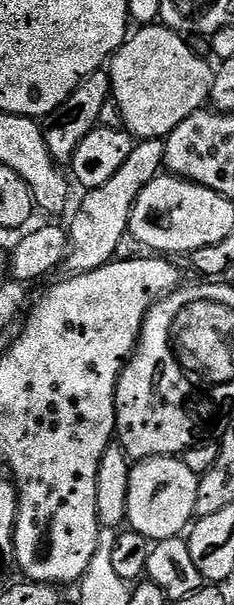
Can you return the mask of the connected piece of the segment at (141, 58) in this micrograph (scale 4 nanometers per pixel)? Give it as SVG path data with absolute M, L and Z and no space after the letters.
M141 26L136 29L126 39L125 43L121 45L121 49L118 52L113 53L111 59L107 64L107 73L110 80L111 100L114 104L117 103L117 108L121 111L120 123L123 125L126 132L130 136L136 138L137 140L159 140L166 136L172 134L175 130L175 126L179 126L179 122L183 122L183 118L187 118L191 114L202 111L206 107L207 101L210 99L211 93L213 91L213 77L215 75L214 65L209 65L207 61L201 56L196 56L195 53L189 49L190 41L186 39L184 35L180 32L173 32L171 29L164 26Z

